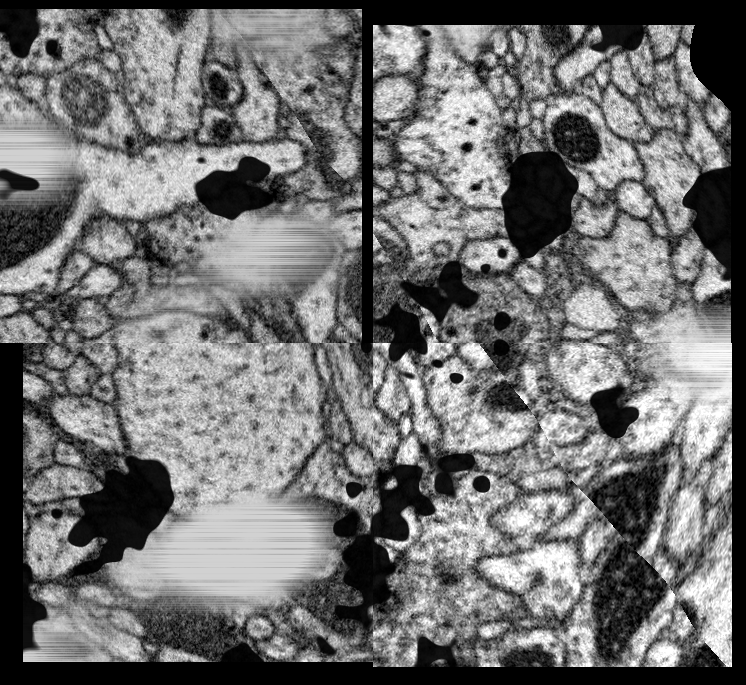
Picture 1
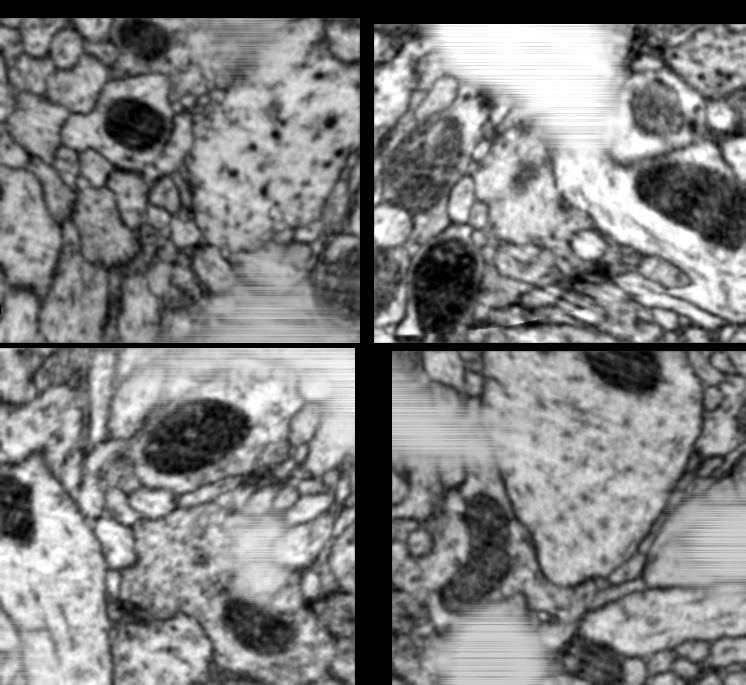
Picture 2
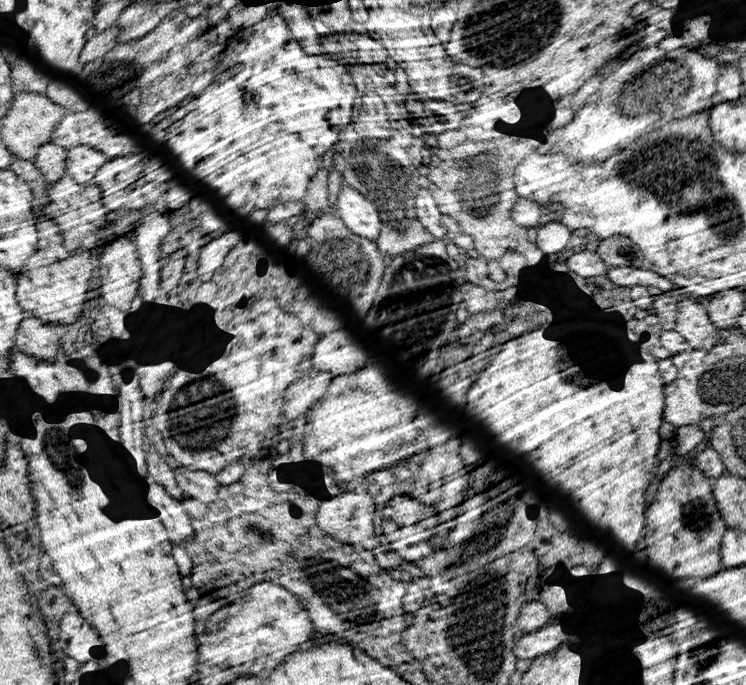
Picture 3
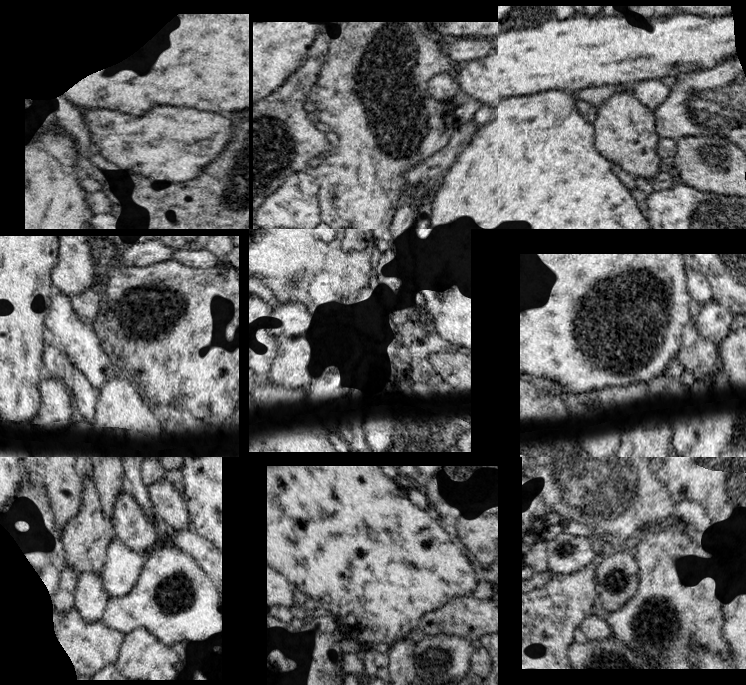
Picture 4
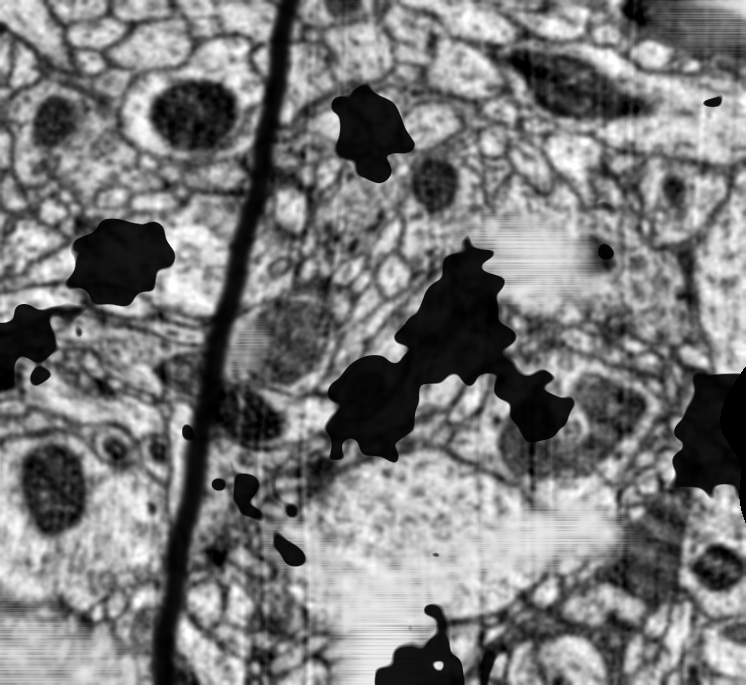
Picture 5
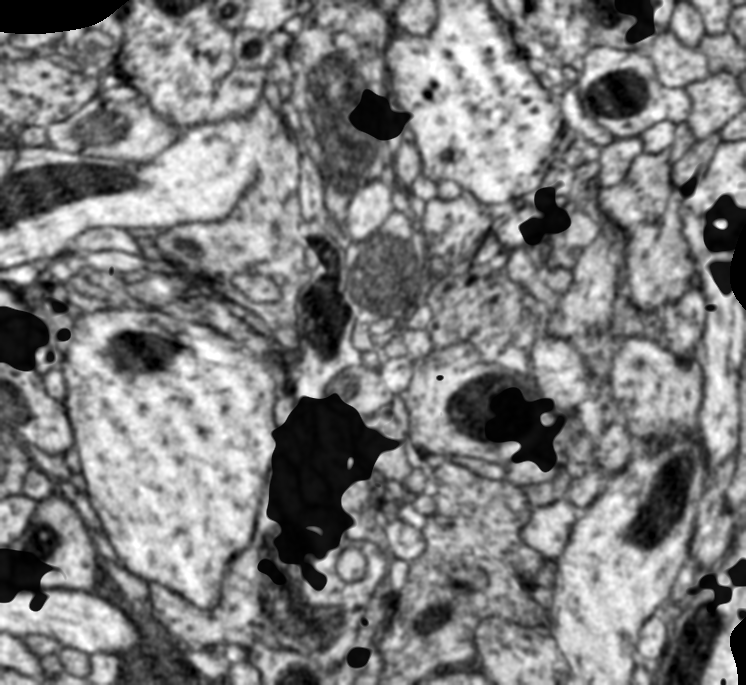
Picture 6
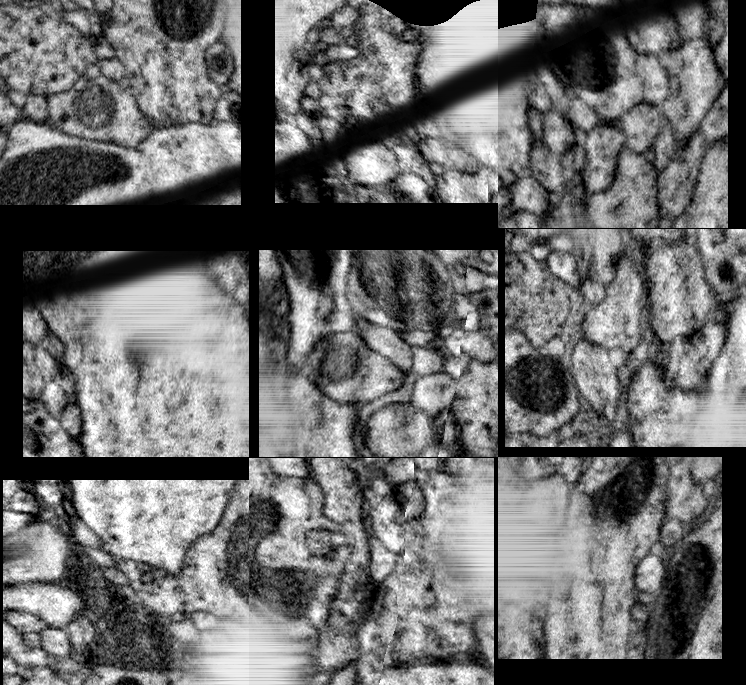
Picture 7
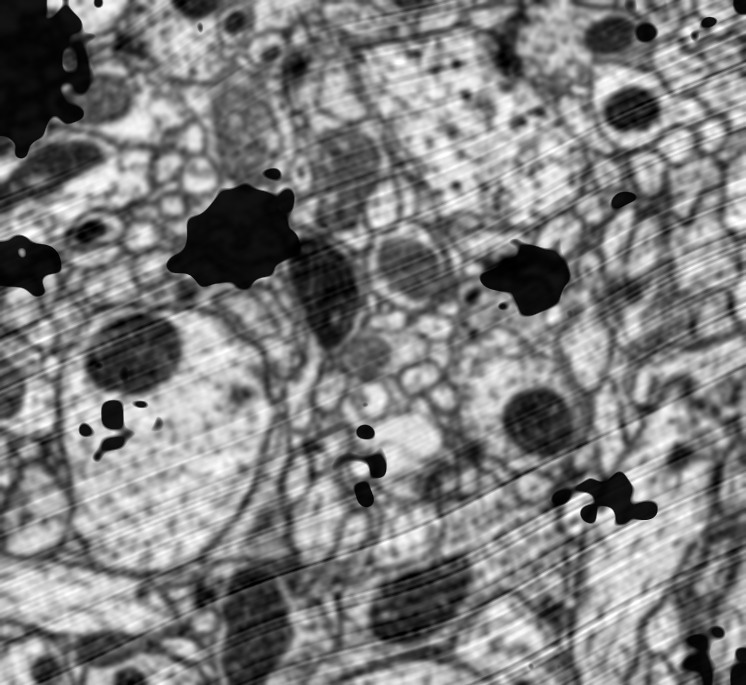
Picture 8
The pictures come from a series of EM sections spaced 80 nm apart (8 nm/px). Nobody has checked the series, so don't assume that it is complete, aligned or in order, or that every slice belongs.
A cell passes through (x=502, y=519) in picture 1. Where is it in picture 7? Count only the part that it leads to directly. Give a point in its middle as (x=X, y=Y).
(x=537, y=463)

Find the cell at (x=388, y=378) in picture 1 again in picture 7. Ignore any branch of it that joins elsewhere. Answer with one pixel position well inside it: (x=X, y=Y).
(x=398, y=433)

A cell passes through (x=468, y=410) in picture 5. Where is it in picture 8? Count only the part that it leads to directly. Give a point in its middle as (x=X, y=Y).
(x=298, y=482)

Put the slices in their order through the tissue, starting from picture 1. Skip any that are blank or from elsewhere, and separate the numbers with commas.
1, 5, 7, 6, 2, 3, 8, 4

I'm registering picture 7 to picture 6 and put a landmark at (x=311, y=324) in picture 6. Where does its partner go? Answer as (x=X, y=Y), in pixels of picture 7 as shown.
(x=293, y=259)

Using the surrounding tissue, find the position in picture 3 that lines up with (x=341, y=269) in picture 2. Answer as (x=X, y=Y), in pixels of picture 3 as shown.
(x=322, y=254)

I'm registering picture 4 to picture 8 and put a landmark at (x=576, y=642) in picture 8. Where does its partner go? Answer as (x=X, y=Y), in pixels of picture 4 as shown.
(x=81, y=153)

